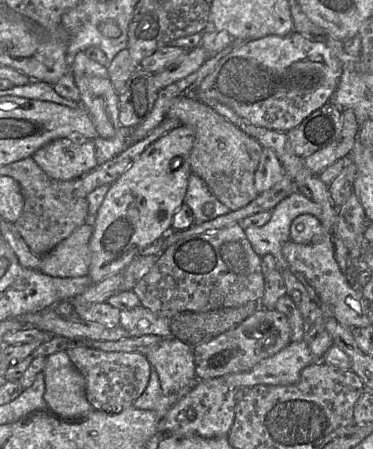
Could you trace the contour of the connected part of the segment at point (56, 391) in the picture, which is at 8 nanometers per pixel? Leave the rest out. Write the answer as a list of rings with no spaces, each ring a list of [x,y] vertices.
[[[67,351],[47,356],[43,374],[45,381],[44,400],[50,412],[66,420],[75,420],[95,410],[86,397],[85,378],[74,366]]]

